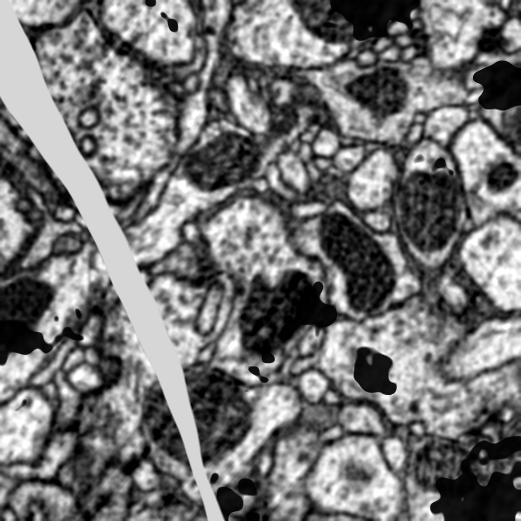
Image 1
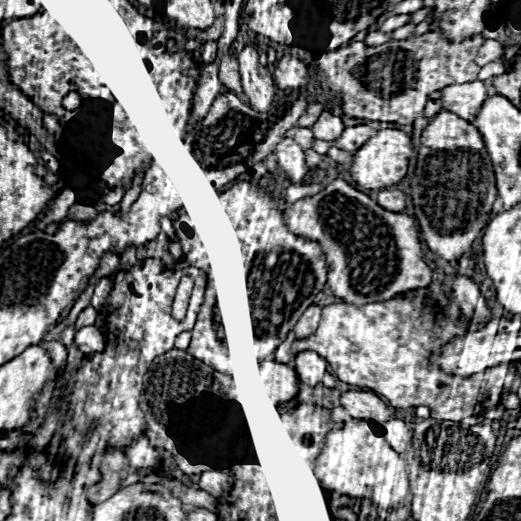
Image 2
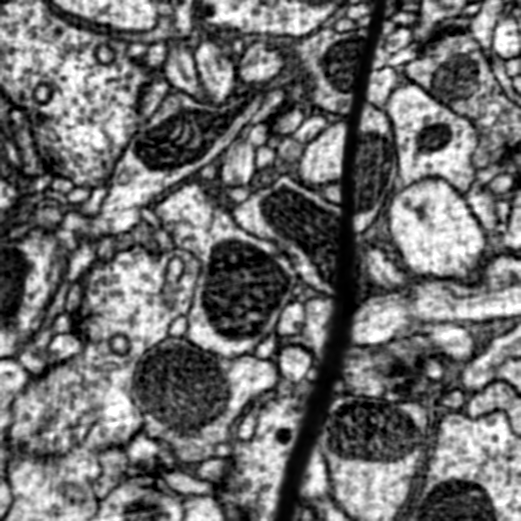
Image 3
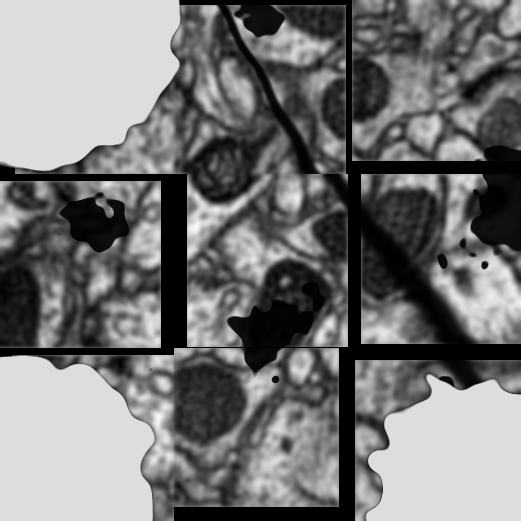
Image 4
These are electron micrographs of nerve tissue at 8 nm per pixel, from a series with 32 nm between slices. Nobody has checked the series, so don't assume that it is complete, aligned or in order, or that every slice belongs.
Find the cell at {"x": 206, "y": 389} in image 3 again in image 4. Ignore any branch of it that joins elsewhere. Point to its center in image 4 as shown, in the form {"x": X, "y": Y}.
{"x": 209, "y": 407}

